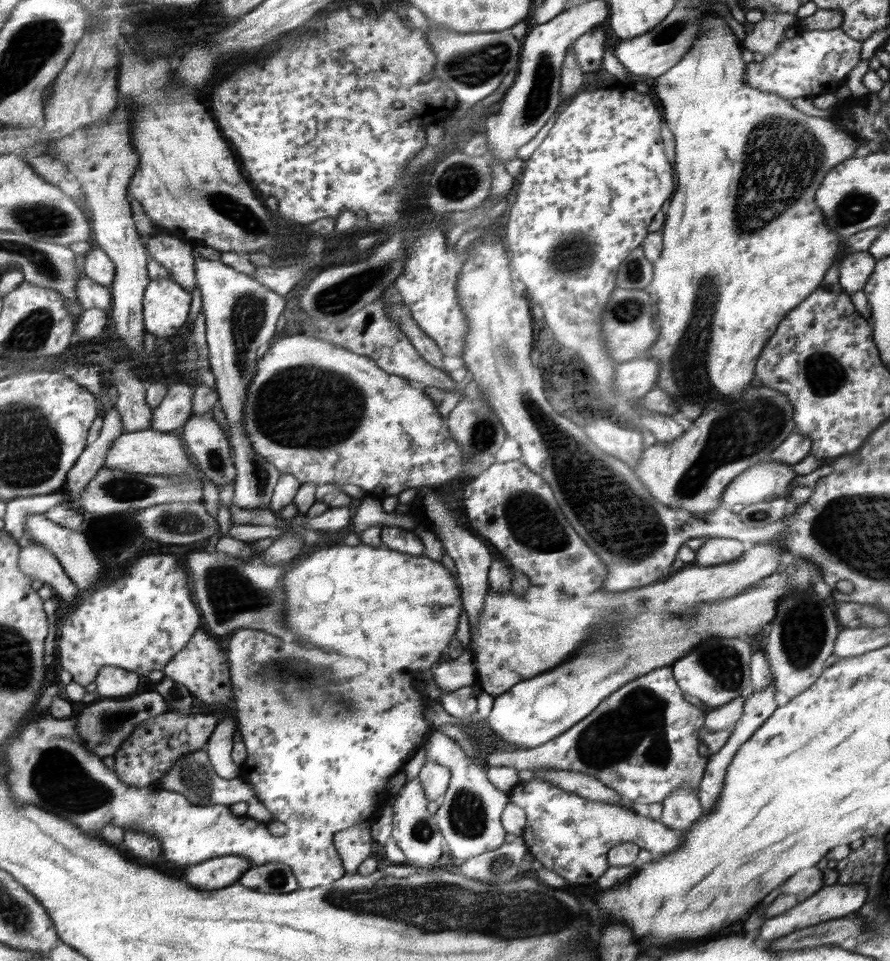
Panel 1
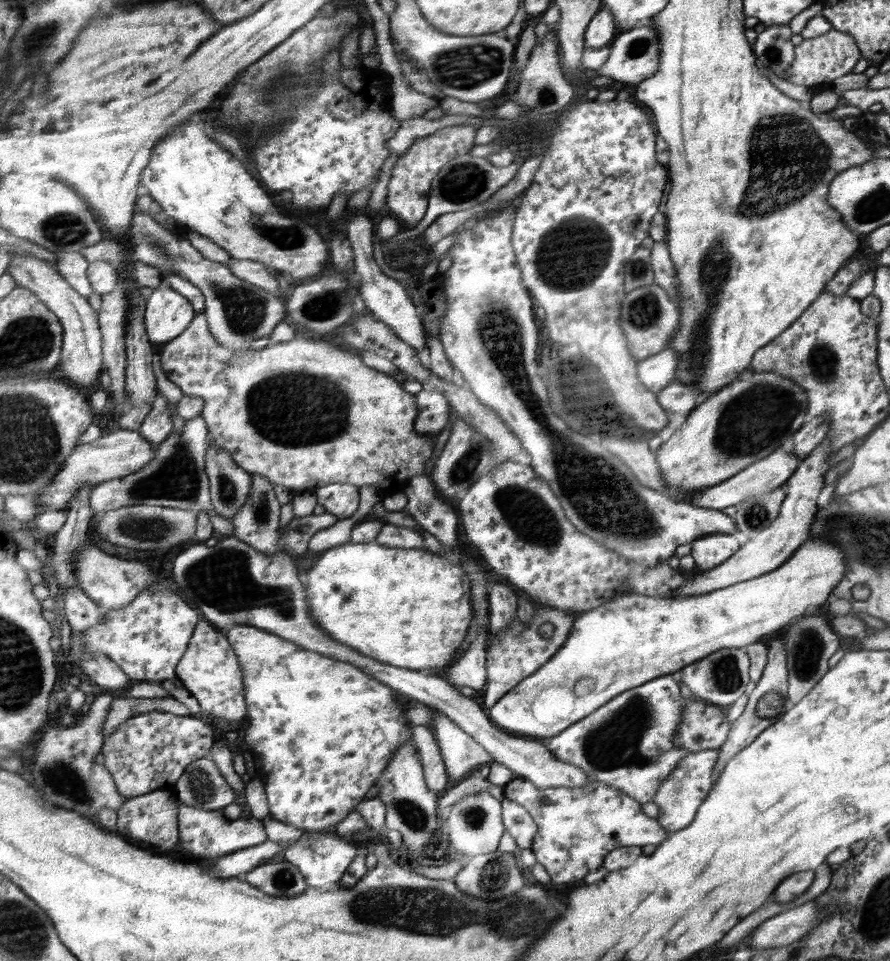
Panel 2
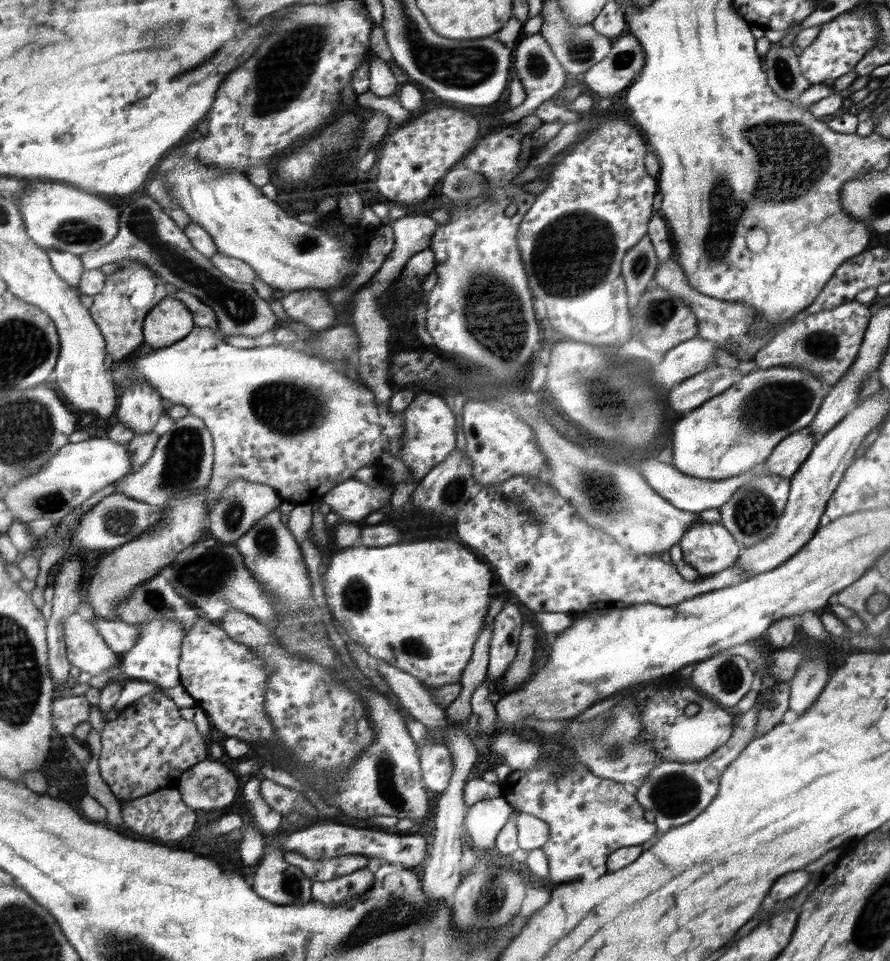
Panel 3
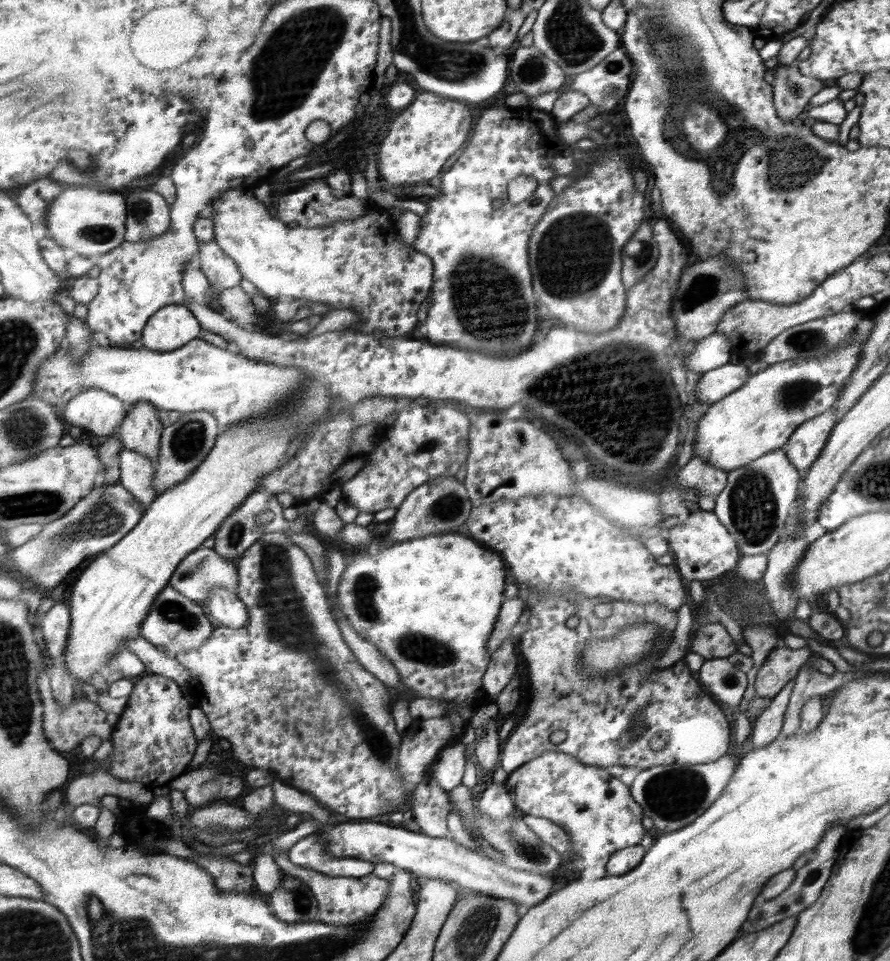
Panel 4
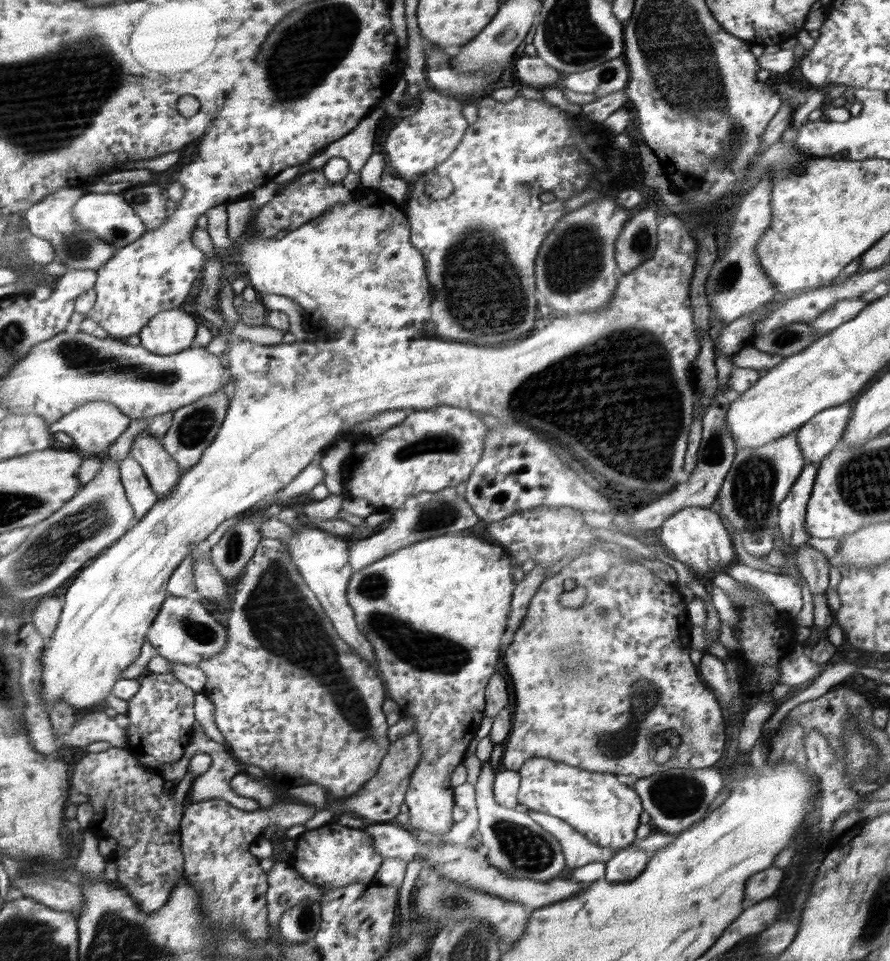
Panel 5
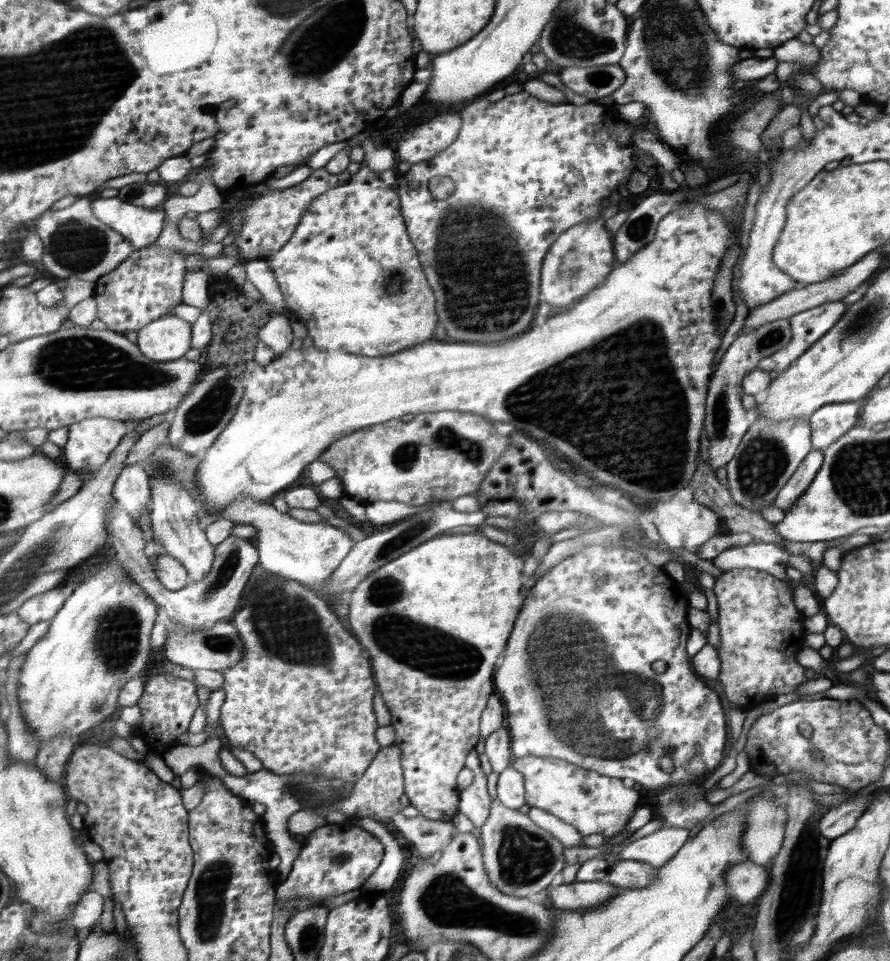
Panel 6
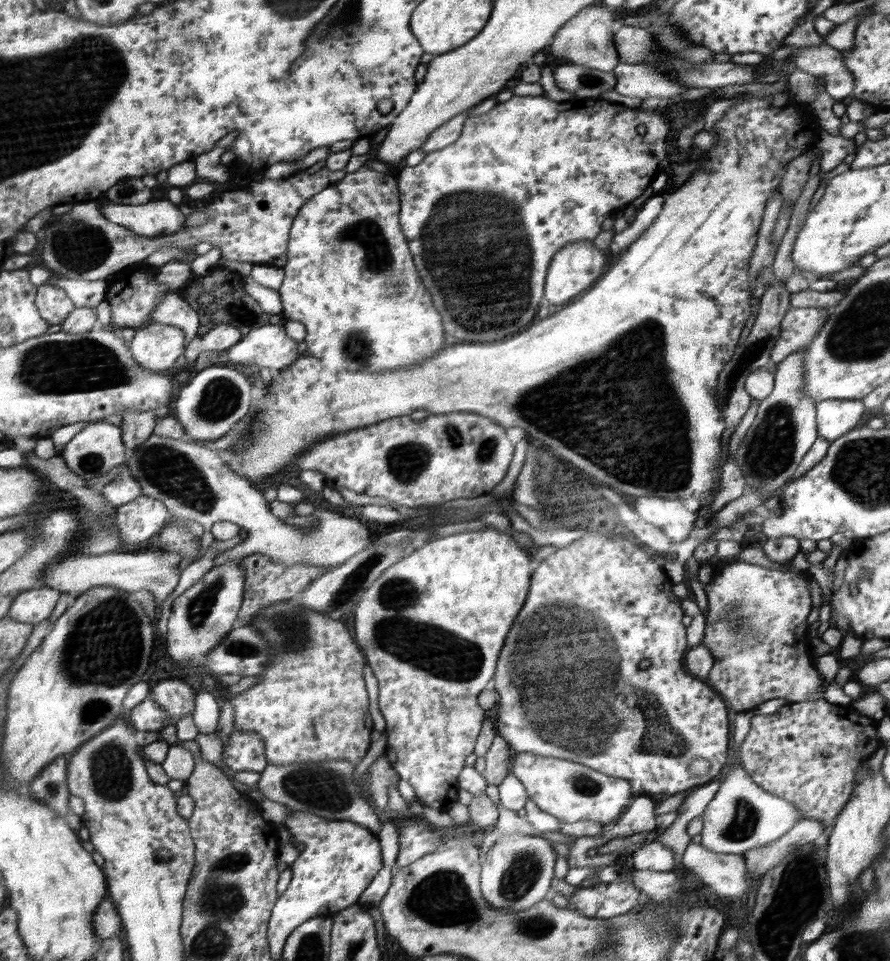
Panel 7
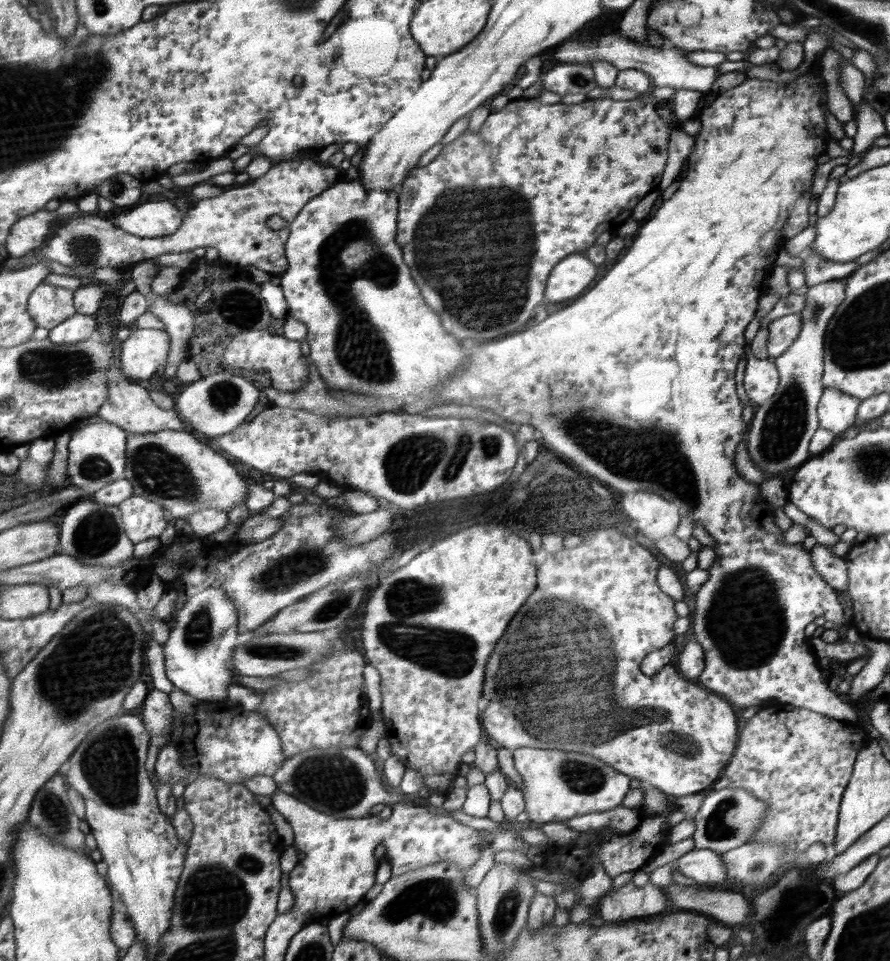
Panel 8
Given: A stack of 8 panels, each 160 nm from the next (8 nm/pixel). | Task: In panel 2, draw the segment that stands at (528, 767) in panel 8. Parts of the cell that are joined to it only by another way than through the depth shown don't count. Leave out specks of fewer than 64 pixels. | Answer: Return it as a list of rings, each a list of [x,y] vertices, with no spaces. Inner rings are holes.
[[[523,777],[513,778],[503,786],[504,796],[516,804],[526,808],[530,816],[538,825],[538,832],[534,837],[531,849],[538,863],[545,866],[551,874],[554,884],[573,884],[584,880],[584,876],[596,868],[603,866],[604,857],[612,850],[623,846],[646,846],[646,844],[659,845],[669,833],[660,826],[654,818],[648,818],[642,812],[640,801],[634,800],[630,795],[624,794],[616,787],[591,779],[587,785],[579,787],[556,787],[554,789],[540,790],[534,786],[531,779]],[[540,798],[546,800],[546,804],[540,802]]]

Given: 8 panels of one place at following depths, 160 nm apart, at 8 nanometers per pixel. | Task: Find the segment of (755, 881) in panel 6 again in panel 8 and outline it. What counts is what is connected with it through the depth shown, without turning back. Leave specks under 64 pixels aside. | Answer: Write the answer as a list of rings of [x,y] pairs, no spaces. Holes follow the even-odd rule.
[[[694,848],[670,865],[684,876],[689,876],[697,883],[712,888],[727,878],[725,866],[719,854],[720,852],[706,848]]]

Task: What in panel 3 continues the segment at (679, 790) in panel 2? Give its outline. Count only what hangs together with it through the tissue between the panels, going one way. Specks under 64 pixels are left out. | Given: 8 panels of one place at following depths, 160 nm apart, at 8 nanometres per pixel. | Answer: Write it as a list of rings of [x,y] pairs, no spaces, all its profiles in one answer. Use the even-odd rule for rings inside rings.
[[[757,707],[738,717],[735,733],[726,745],[715,750],[711,756],[696,760],[692,763],[677,761],[662,761],[650,774],[646,775],[644,782],[637,788],[636,798],[643,804],[644,810],[654,812],[656,826],[661,833],[670,829],[681,827],[694,820],[712,801],[719,789],[720,777],[724,770],[738,758],[738,755],[754,739],[757,723]]]

